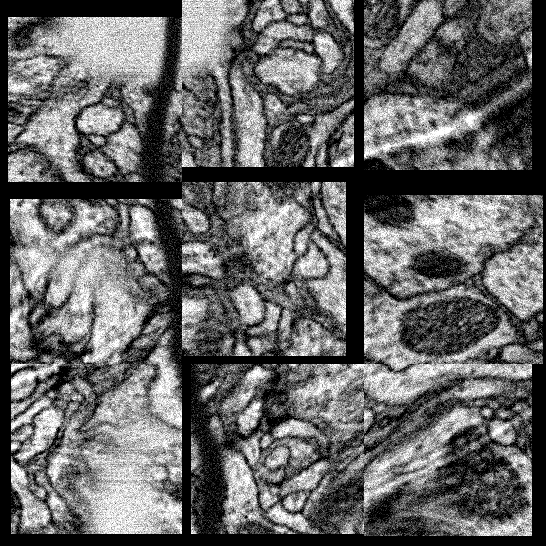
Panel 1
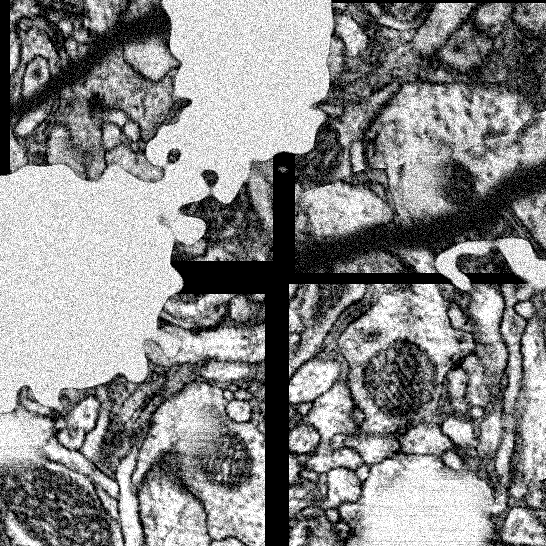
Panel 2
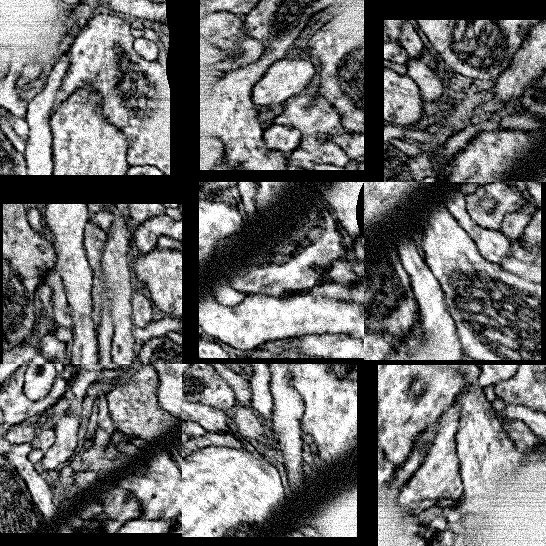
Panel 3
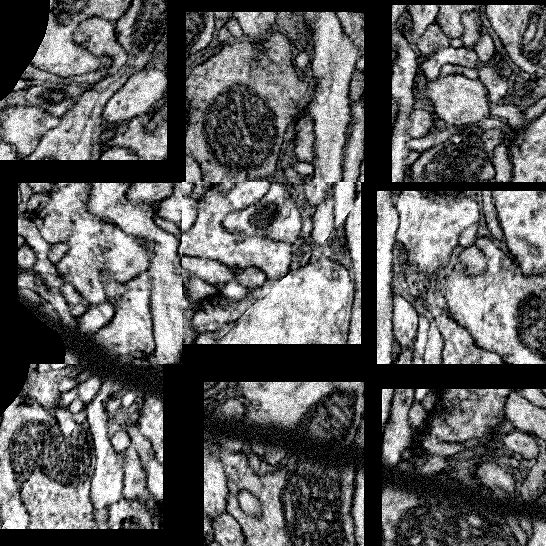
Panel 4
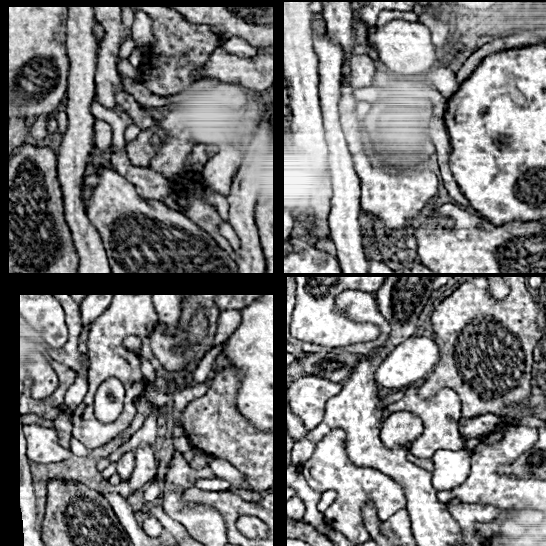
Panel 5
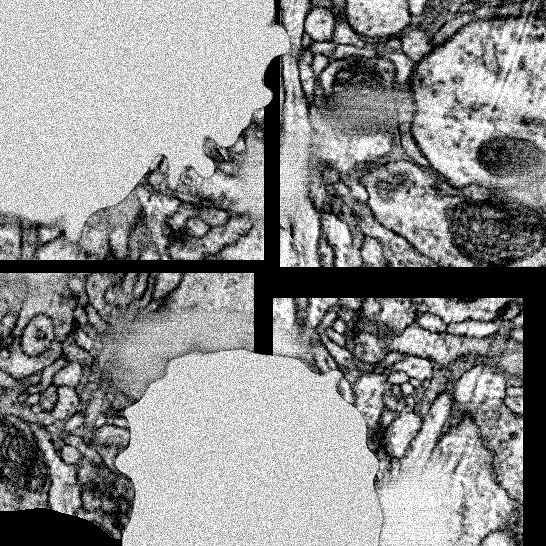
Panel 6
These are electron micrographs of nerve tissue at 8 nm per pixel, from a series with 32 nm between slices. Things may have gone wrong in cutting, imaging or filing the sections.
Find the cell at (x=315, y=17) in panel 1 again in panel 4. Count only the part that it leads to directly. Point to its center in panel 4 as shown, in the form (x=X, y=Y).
(x=485, y=47)

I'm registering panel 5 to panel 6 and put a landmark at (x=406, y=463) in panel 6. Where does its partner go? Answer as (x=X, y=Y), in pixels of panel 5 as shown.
(x=235, y=201)

